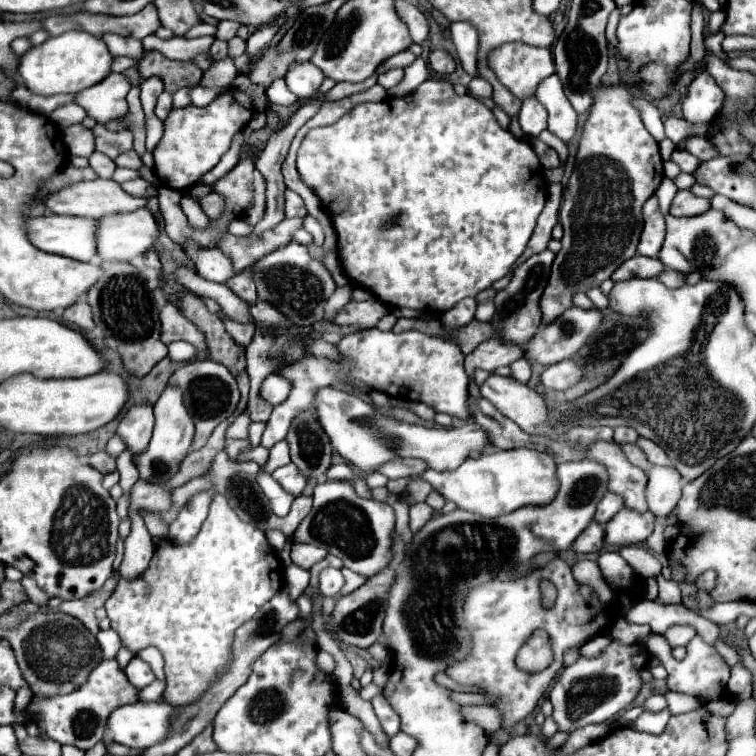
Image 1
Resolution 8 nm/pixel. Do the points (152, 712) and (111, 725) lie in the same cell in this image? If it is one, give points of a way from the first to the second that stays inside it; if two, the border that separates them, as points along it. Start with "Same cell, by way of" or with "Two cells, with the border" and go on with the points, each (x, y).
Same cell, by way of (131, 725)

